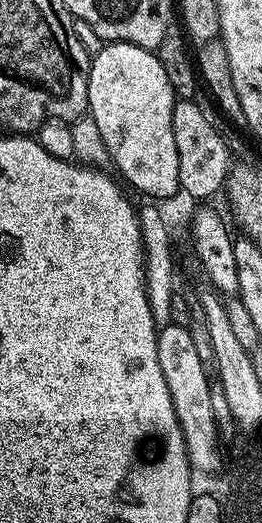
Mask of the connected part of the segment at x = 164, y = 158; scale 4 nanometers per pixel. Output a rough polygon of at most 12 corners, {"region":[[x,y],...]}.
{"region":[[102,44],[89,108],[146,198],[178,196],[175,100],[156,52]]}

